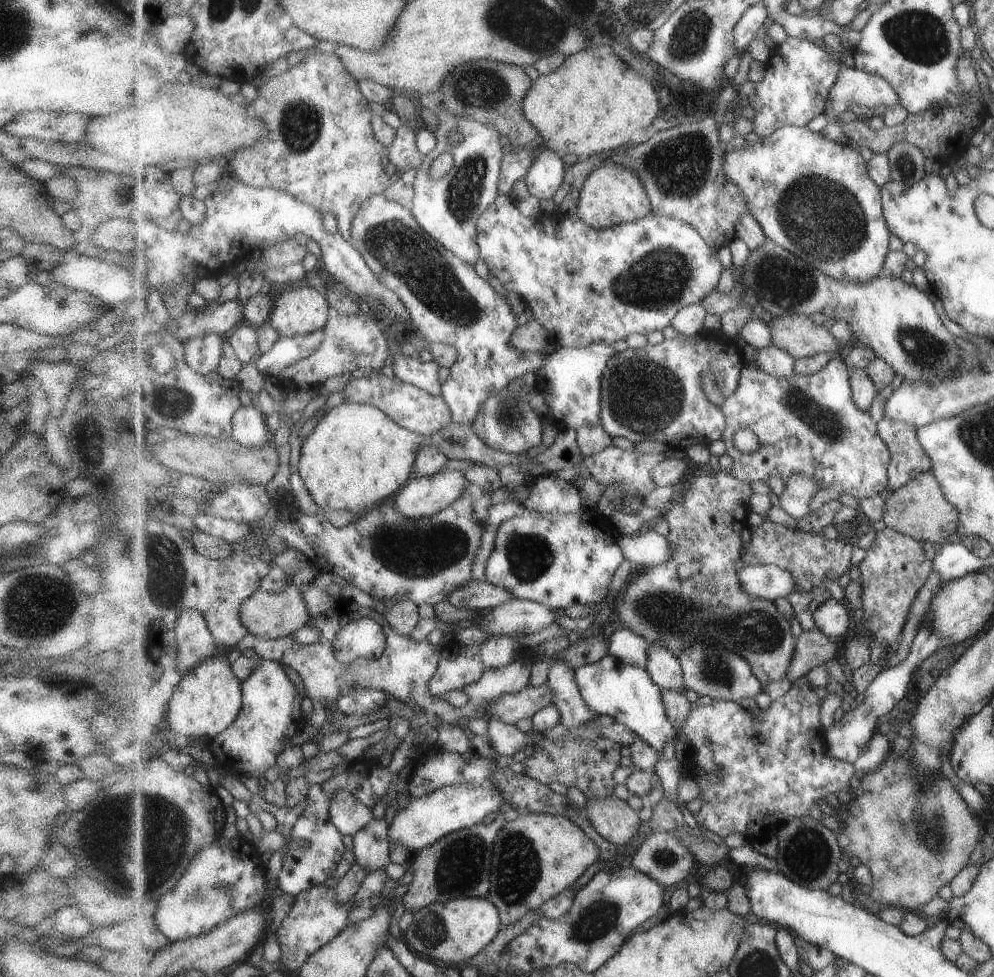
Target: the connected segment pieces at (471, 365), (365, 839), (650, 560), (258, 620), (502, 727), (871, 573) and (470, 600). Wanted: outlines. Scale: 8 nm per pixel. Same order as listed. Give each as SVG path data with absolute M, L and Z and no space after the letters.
M384 193L375 195L362 204L362 209L352 222L351 232L353 246L366 258L370 269L407 305L412 316L412 327L420 337L431 347L444 343L455 348L457 360L449 369L449 377L442 384L440 394L450 406L453 422L472 425L489 396L505 390L515 378L521 378L527 372L537 374L549 355L545 351L521 350L511 342L519 324L509 302L495 288L491 288L491 284L483 280L473 266L463 262L463 259L423 230L411 207L388 199Z
M374 817L365 828L353 836L355 862L360 862L368 871L379 870L387 866L389 860L390 825L385 818Z
M649 526L634 535L617 535L624 557L638 569L662 565L673 554L667 536L661 536Z
M293 583L280 593L259 590L252 594L241 606L241 614L248 632L266 639L278 639L297 632L310 624L312 614L308 609L304 590Z
M501 719L489 721L487 737L495 754L501 756L513 756L515 752L523 750L527 744L534 748L545 738L537 731L521 732L516 725L504 723Z
M886 526L876 533L875 540L866 550L866 557L858 562L862 584L862 621L881 647L886 649L901 636L913 600L933 570L933 548L933 542L915 540Z
M487 580L471 581L450 594L449 600L459 608L484 611L515 597L510 590L491 584Z

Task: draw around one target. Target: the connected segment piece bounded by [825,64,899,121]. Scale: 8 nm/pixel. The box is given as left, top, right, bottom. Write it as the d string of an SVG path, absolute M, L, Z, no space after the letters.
M842 64L837 82L827 99L825 116L829 121L837 121L841 112L847 112L853 104L871 109L897 102L898 91L886 78Z

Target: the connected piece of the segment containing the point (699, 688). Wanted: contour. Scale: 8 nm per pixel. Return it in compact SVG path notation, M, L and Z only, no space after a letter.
M699 641L689 649L685 649L677 654L682 662L682 671L684 674L683 691L690 689L700 696L709 695L720 701L741 702L743 698L755 698L763 692L762 682L755 676L750 662L740 654L727 652L717 646L705 646L699 644Z

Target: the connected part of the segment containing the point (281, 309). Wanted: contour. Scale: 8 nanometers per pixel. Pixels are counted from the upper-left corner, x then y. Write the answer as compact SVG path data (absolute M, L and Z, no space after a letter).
M299 286L279 295L268 321L281 337L308 335L326 325L329 307L317 288Z

